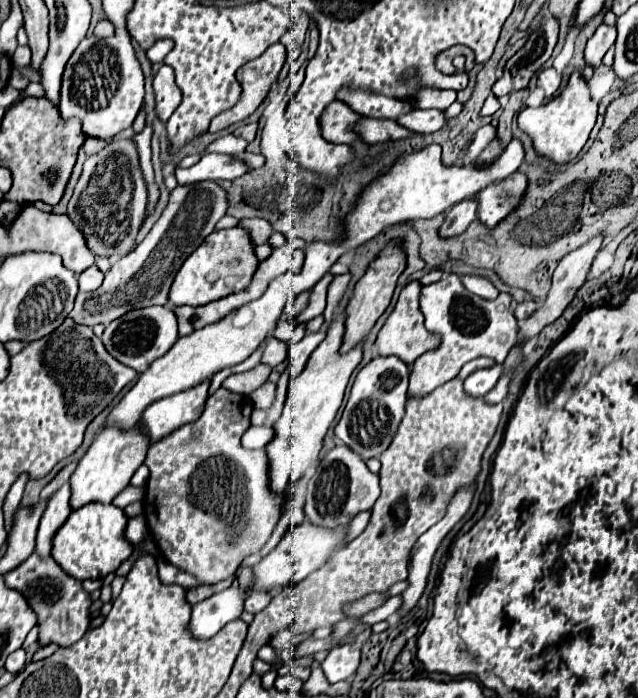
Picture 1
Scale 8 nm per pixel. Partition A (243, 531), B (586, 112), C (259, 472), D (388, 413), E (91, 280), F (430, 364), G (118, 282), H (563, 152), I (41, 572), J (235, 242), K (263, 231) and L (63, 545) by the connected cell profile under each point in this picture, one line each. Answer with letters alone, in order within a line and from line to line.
A C
B H
D
E
F
G
I
J
K
L

